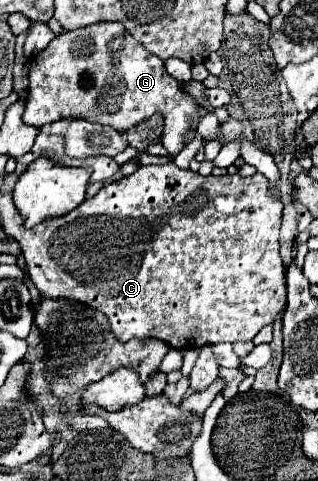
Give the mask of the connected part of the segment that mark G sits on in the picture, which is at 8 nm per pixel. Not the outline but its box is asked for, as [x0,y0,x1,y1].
[24,22,206,156]

